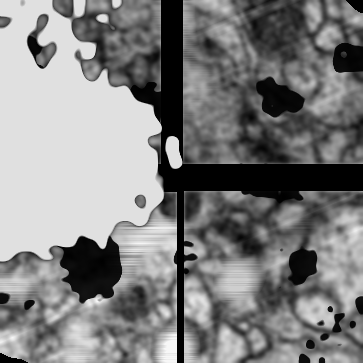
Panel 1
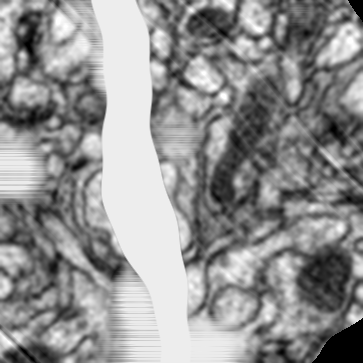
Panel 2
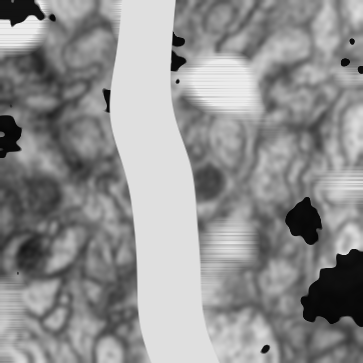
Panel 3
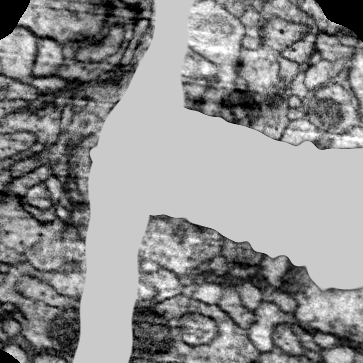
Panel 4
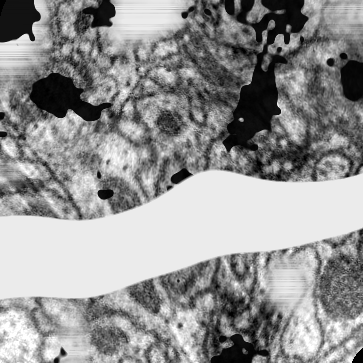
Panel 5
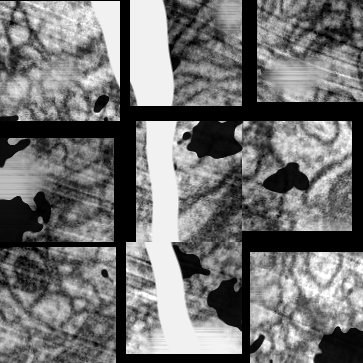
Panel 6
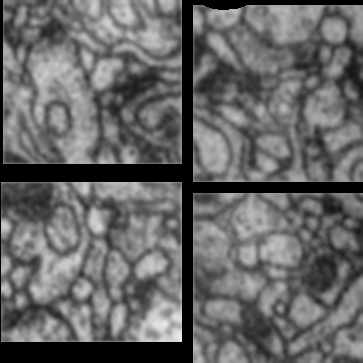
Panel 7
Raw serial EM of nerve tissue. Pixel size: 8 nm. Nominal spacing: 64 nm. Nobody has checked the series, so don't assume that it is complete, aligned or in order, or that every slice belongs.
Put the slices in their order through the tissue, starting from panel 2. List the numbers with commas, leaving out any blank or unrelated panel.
2, 6, 7, 4, 1, 3, 5

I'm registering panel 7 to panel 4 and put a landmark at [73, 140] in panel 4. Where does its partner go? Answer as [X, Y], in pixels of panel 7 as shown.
[171, 75]

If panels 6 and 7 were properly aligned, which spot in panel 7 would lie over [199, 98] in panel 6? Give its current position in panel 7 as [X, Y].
[201, 123]

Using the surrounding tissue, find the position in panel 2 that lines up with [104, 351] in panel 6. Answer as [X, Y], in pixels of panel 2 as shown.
[320, 33]

